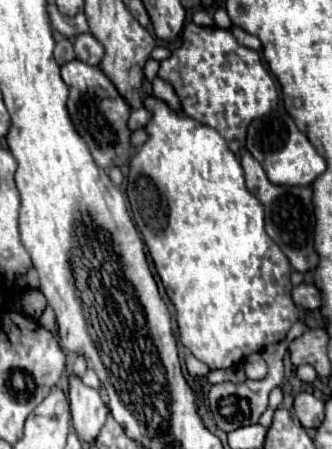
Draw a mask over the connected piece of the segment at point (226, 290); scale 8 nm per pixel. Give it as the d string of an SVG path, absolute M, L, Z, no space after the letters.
M154 97L144 99L144 107L152 111L152 119L146 125L150 137L132 157L128 173L128 199L134 221L144 237L164 291L176 307L182 345L212 371L236 367L266 345L280 343L298 319L298 309L290 297L292 267L280 247L266 235L264 207L248 191L242 165L222 135L192 117L174 113Z

